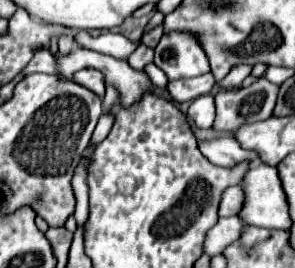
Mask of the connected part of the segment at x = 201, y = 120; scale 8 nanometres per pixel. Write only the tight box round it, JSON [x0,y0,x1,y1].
[188,94,214,128]

